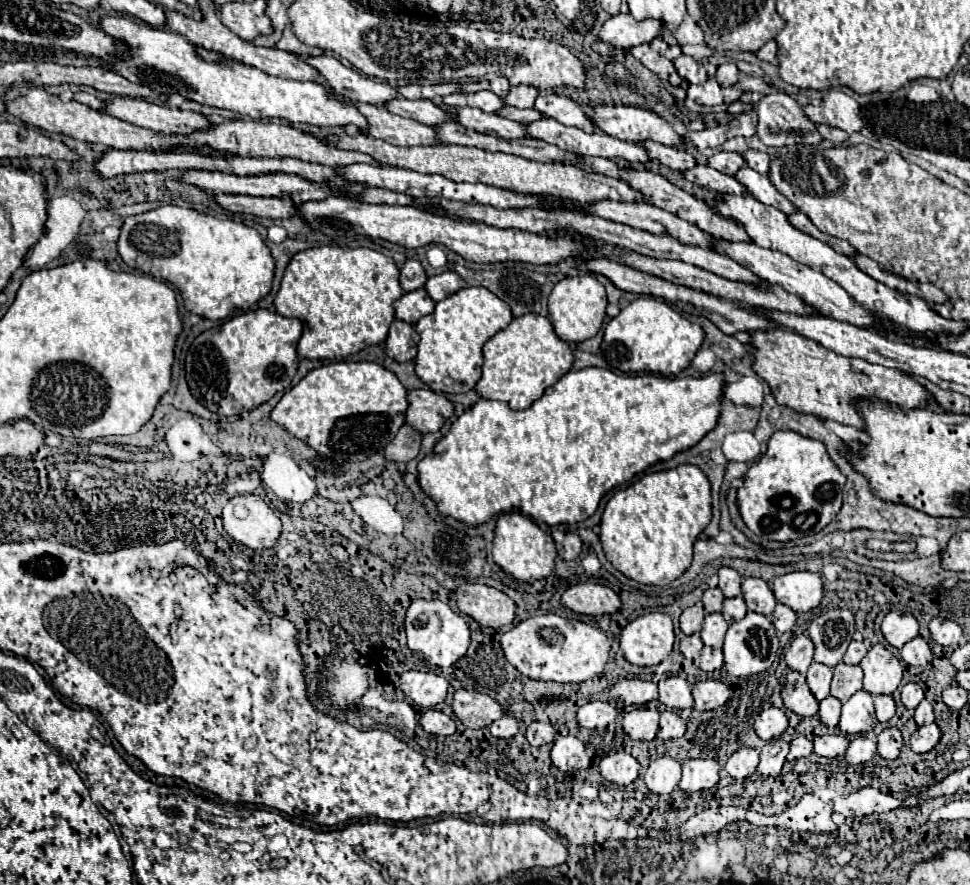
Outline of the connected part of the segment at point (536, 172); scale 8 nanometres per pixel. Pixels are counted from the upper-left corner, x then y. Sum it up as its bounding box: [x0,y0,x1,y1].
[324,134,644,202]

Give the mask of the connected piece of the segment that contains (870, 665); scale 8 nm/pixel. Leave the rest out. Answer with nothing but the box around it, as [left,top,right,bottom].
[860,644,902,694]

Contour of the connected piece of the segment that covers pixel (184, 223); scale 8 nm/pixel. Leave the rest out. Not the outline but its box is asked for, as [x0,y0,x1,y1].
[118,206,276,320]

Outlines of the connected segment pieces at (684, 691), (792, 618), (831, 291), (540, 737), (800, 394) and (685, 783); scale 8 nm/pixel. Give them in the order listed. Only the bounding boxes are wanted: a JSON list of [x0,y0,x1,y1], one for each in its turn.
[[658,676,694,708],[772,604,796,634],[714,238,874,328],[526,722,554,746],[752,328,936,428],[680,758,720,792]]

